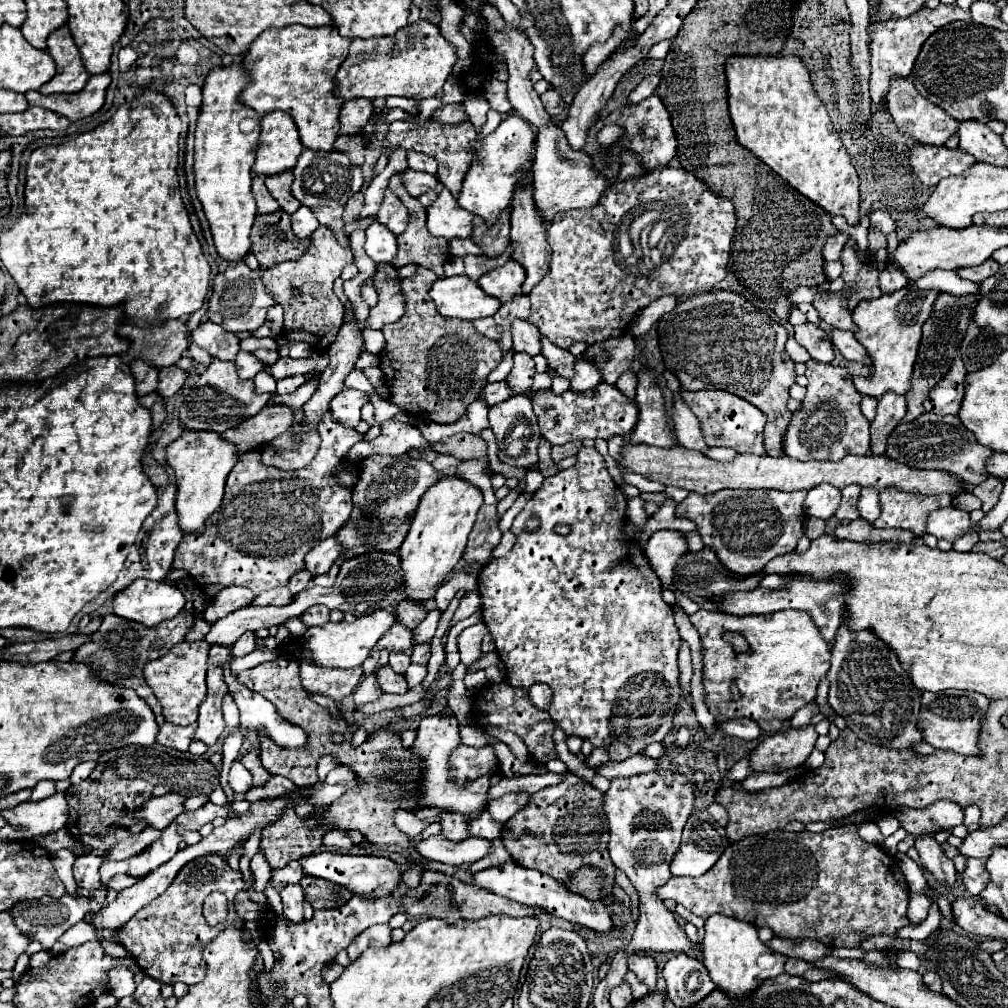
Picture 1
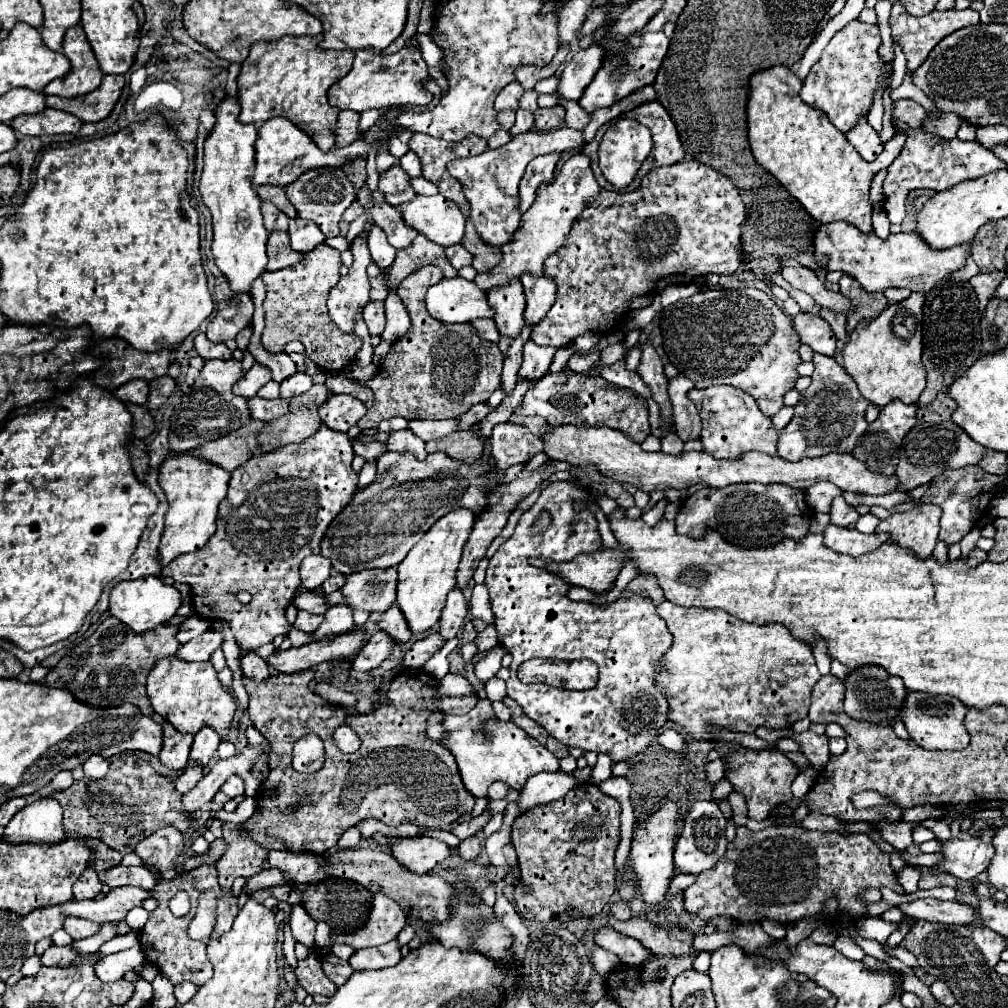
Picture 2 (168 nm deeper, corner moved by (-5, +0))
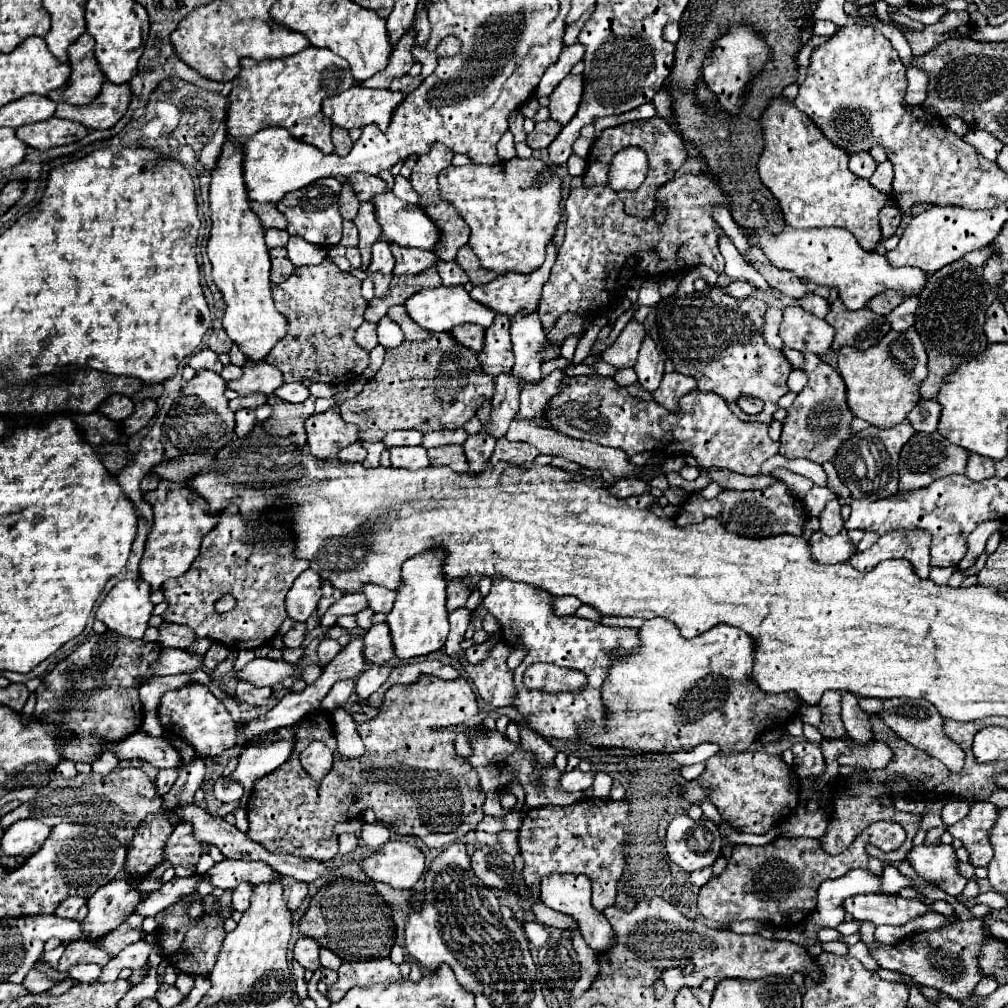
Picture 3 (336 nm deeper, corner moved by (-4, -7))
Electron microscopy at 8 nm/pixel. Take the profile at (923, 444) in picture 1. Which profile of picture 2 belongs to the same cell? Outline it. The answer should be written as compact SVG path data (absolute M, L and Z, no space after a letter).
M918 421L908 431L908 435L904 437L902 447L900 447L900 463L896 467L898 491L910 493L918 485L930 483L944 469L960 469L960 467L966 467L966 465L976 465L982 459L984 451L986 449L982 445L978 445L976 441L972 441L952 421L944 421L944 423L936 423L936 425L926 423L926 421Z

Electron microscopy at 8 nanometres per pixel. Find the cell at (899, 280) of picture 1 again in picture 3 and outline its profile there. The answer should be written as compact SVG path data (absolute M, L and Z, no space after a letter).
M909 296L909 298L905 298L897 308L893 308L893 310L887 314L887 322L889 322L891 328L895 328L895 330L907 330L907 326L913 324L915 308L917 308L917 298L915 298L915 296Z

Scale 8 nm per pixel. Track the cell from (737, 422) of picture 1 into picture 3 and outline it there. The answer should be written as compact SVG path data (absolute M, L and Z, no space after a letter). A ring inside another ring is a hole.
M569 376L561 382L559 394L549 398L543 420L567 436L621 448L629 456L657 448L667 450L667 454L691 454L699 460L703 470L717 466L747 476L759 474L761 464L779 452L779 442L773 442L767 436L769 424L739 420L717 394L693 390L685 394L679 404L681 414L675 416L663 406L659 408L653 400L645 402L629 396L629 392L611 378ZM629 436L631 448L627 448Z

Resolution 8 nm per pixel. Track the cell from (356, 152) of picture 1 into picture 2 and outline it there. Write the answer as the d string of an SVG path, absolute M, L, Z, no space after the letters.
M356 159L354 163L350 163L350 165L342 167L342 169L348 175L348 179L352 179L354 187L356 187L356 195L358 195L362 185L364 185L364 181L366 181L366 161L364 159Z

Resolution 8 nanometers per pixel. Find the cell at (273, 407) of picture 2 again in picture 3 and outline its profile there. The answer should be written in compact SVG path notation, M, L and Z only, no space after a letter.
M243 408L243 410L235 412L235 420L237 420L237 424L235 424L235 434L237 434L239 438L245 438L245 436L255 428L255 424L257 424L255 412L253 412L251 408Z

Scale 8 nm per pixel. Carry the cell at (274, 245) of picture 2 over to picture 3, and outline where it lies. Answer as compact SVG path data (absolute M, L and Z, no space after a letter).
M273 248L269 250L271 254L271 282L279 284L285 278L289 278L289 274L295 270L295 266L291 264L291 260L287 258L287 250L285 248Z

